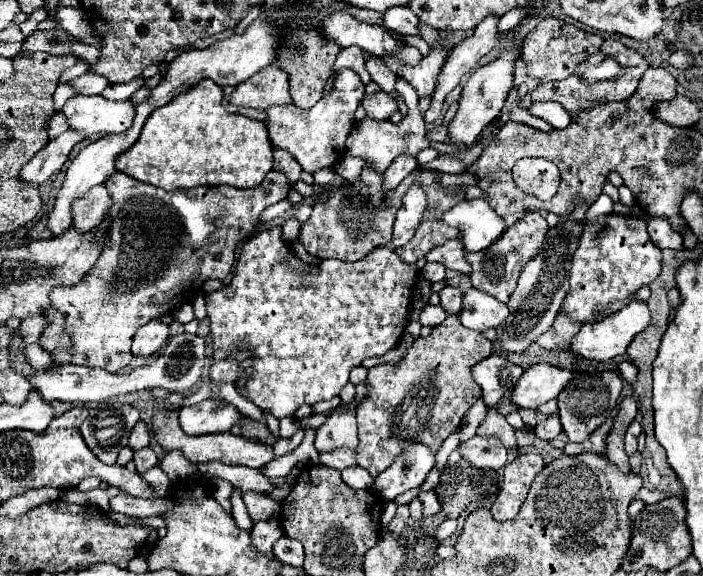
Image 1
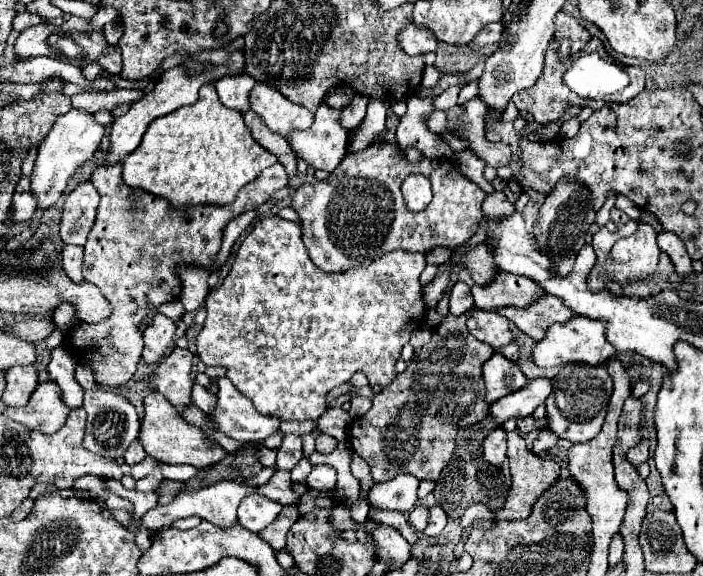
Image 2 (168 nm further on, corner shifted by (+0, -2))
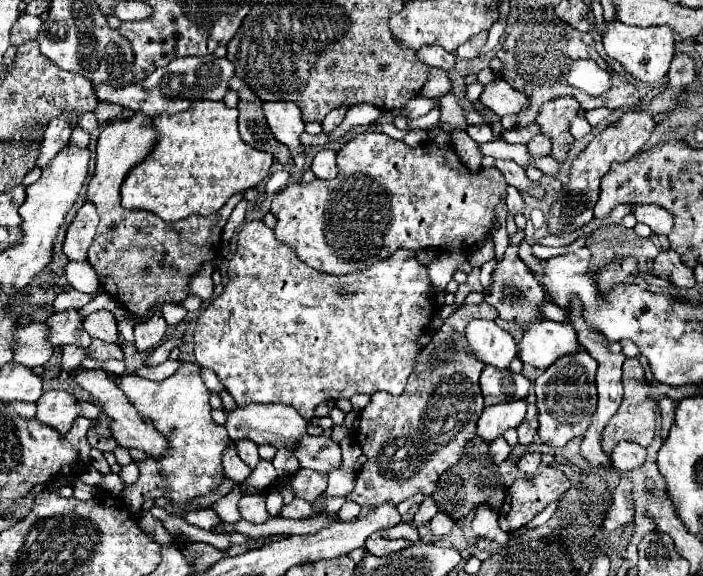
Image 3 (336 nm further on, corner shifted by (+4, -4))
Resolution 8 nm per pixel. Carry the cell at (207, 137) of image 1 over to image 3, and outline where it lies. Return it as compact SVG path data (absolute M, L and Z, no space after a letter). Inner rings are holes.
M194 101L190 109L174 115L158 115L154 117L154 125L158 131L158 143L152 153L136 165L122 185L122 207L128 211L150 211L164 219L166 223L174 223L186 219L188 215L212 215L216 213L234 193L254 189L264 177L268 177L272 167L272 153L258 151L246 145L238 133L238 109L226 107L222 101Z

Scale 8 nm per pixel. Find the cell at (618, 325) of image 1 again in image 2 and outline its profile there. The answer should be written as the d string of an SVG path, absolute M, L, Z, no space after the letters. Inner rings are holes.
M576 317L562 325L554 323L546 331L546 339L536 343L536 347L534 347L534 363L538 363L538 367L556 367L562 363L576 363L576 361L588 363L588 365L602 365L614 353L616 353L616 349L606 339L606 323L602 323L598 319Z

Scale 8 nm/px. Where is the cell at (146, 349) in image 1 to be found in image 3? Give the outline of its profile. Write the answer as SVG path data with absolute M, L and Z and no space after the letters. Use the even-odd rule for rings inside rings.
M154 313L150 319L146 319L142 323L136 323L134 341L136 341L138 351L146 351L146 349L152 349L152 347L160 345L166 329L168 329L168 323L164 321L162 313Z

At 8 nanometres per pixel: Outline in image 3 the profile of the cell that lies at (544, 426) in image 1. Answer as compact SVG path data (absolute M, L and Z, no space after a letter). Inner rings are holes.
M526 453L520 461L518 461L518 469L524 473L524 475L534 475L536 469L540 465L540 453Z

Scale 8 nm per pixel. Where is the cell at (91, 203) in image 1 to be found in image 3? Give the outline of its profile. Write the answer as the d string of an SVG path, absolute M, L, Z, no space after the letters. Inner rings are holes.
M84 203L84 207L78 211L76 219L68 227L66 239L64 239L64 253L70 261L86 261L88 247L92 245L94 231L98 227L98 213L92 203Z

